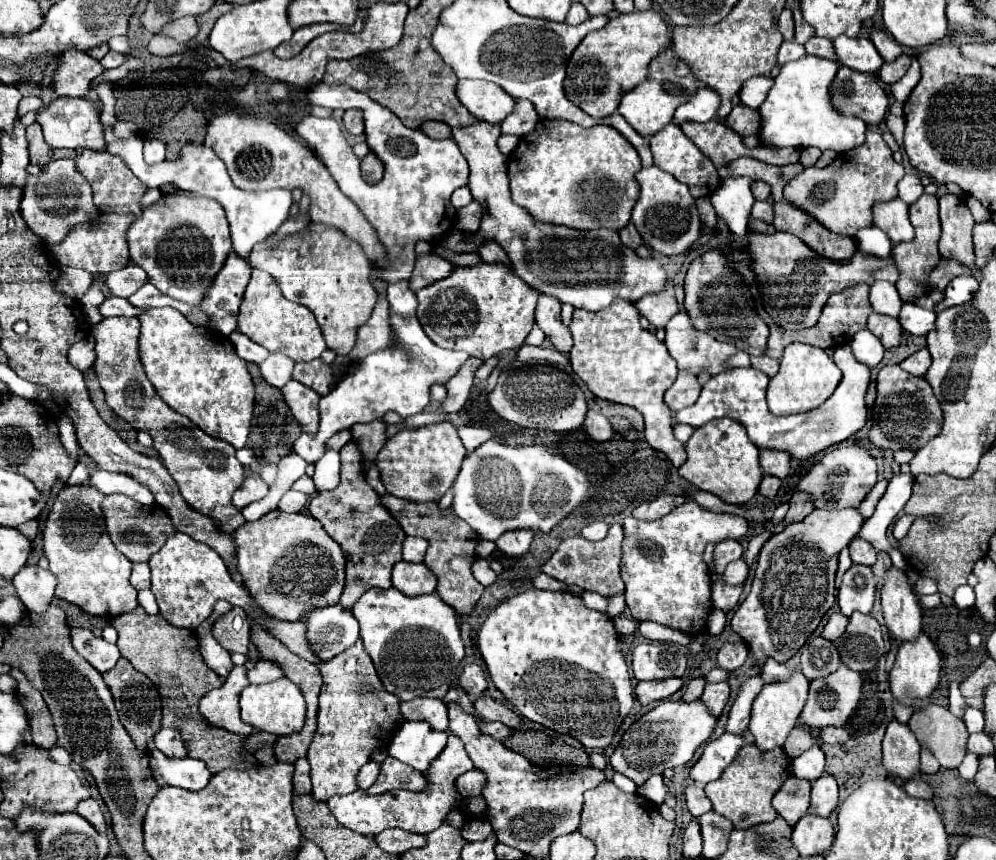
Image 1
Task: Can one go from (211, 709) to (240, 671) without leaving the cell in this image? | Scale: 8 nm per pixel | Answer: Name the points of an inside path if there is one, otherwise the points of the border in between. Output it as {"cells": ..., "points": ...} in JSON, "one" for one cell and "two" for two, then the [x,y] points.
{"cells":"one","points":[[214,698],[220,693]]}

